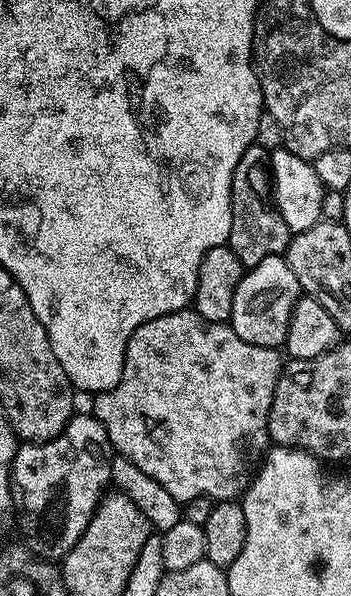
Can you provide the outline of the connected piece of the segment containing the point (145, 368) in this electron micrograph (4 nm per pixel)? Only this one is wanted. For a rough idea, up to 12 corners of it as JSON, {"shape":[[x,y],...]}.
{"shape":[[193,310],[93,397],[180,502],[241,497],[284,360]]}

